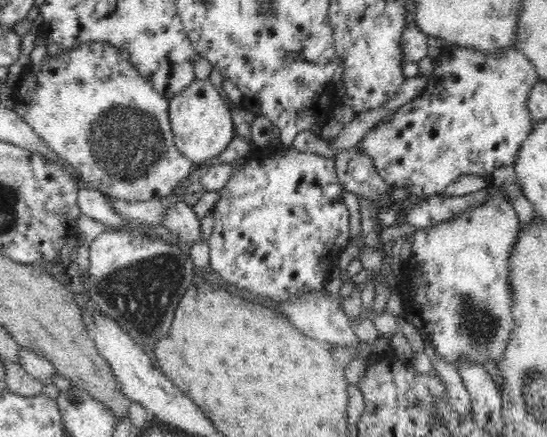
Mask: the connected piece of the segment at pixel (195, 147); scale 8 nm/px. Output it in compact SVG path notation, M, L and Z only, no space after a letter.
M195 79L184 91L168 99L168 115L176 147L195 167L219 156L234 137L232 114L209 79Z

